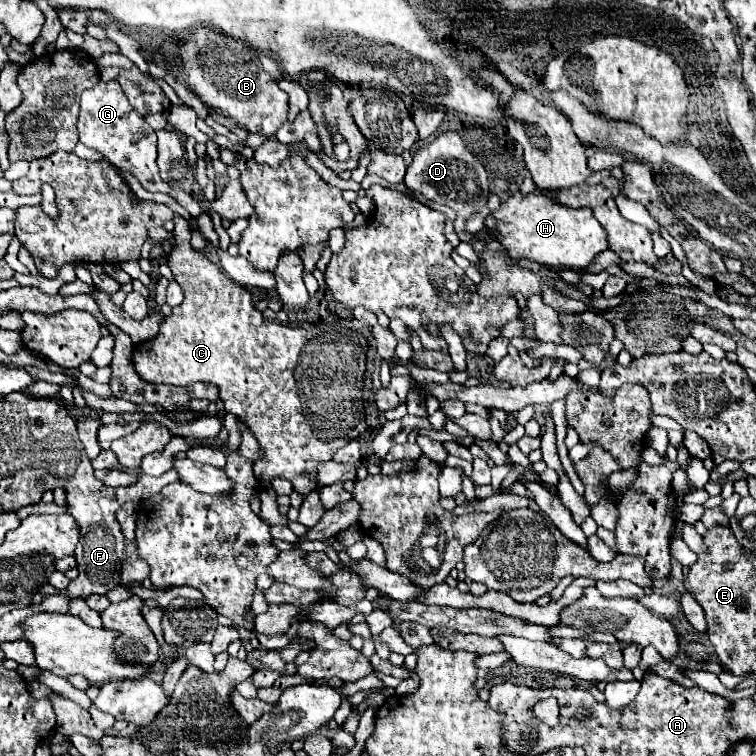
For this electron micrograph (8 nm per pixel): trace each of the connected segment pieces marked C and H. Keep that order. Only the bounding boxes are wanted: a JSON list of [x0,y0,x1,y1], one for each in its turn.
[[133,213,367,497],[485,191,607,271]]

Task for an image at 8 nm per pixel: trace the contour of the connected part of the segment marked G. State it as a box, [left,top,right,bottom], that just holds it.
[79,79,199,213]

